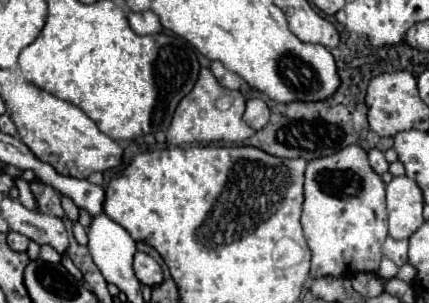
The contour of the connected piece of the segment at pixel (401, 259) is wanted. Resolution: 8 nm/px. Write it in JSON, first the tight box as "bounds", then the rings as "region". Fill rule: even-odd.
{"bounds":[382,238,408,266],"region":[[[388,238],[382,246],[382,254],[388,256],[396,266],[404,266],[406,260],[406,252],[408,252],[408,240],[394,240]]]}

